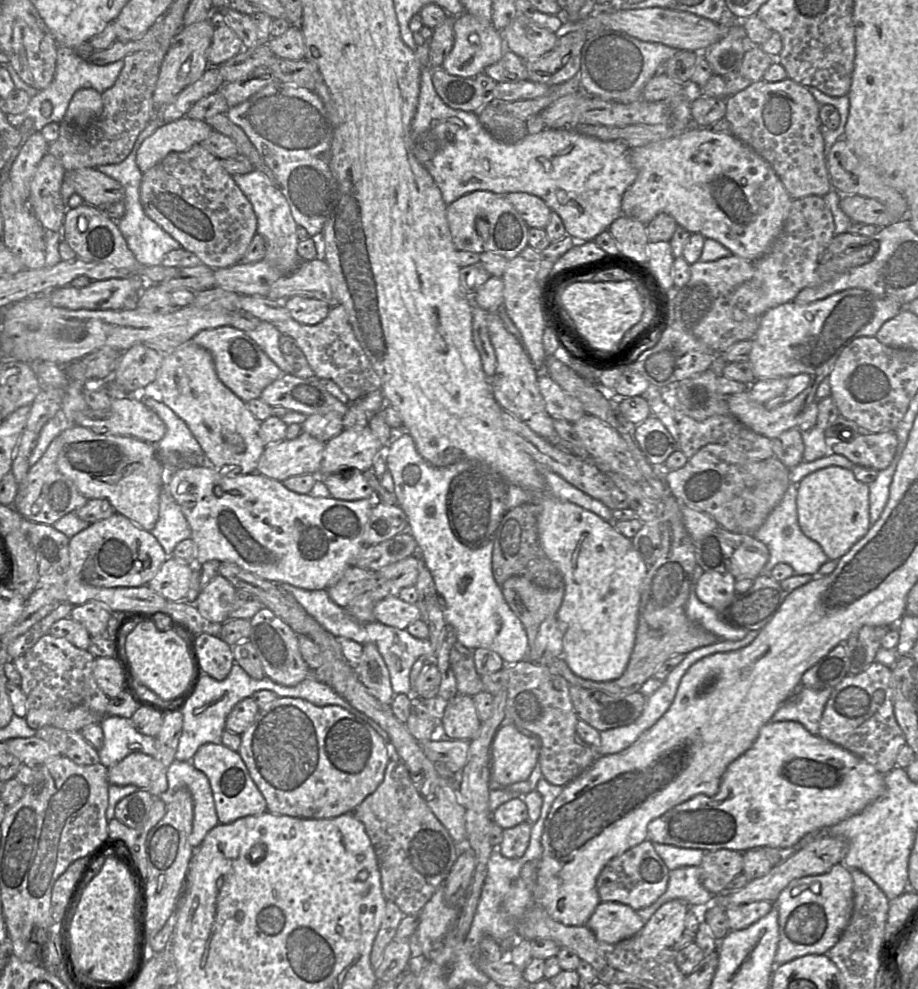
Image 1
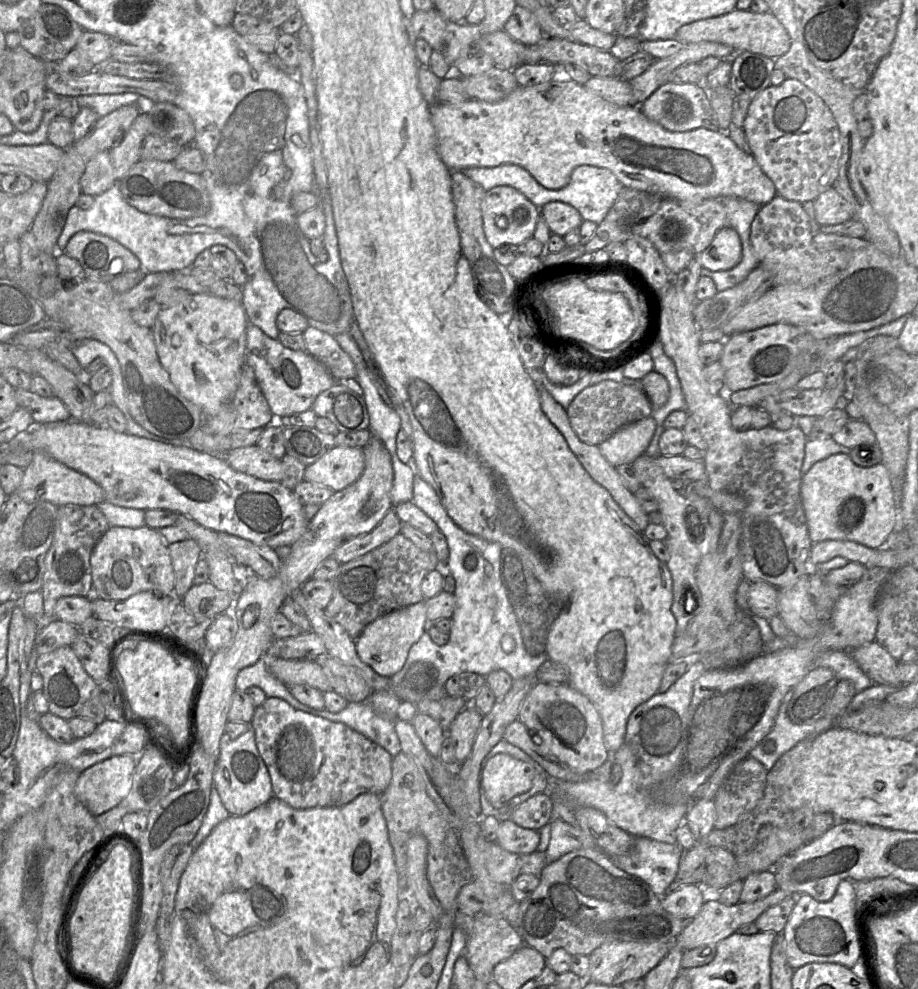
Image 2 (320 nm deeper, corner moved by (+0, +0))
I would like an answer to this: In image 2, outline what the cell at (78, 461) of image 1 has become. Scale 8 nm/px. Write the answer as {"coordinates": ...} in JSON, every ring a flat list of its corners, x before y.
{"coordinates":[[41,451,33,452,33,459,24,469,21,484,14,493,27,503,48,501,57,506,66,504,87,506,105,501,105,494,95,481]]}

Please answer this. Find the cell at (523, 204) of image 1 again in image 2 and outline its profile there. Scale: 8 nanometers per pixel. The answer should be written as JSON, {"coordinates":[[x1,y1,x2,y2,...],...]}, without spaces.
{"coordinates":[[551,201,539,208,552,234,564,237,570,230,580,227,583,221,579,211,565,202]]}

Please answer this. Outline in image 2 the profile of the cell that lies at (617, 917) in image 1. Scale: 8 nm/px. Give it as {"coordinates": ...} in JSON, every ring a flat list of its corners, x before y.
{"coordinates":[[697,884,684,885,661,897,662,907,672,915,684,920,694,918,704,902,701,886]]}

